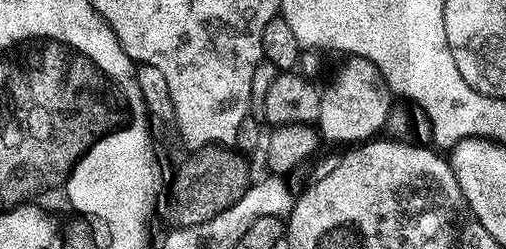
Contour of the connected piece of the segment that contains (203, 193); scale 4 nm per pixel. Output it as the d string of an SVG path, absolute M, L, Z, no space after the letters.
M227 146L200 148L190 153L191 157L180 166L171 180L171 189L166 189L167 205L163 208L163 216L171 228L188 228L209 222L209 218L217 218L221 210L233 206L241 194L253 183L253 176L238 151Z

